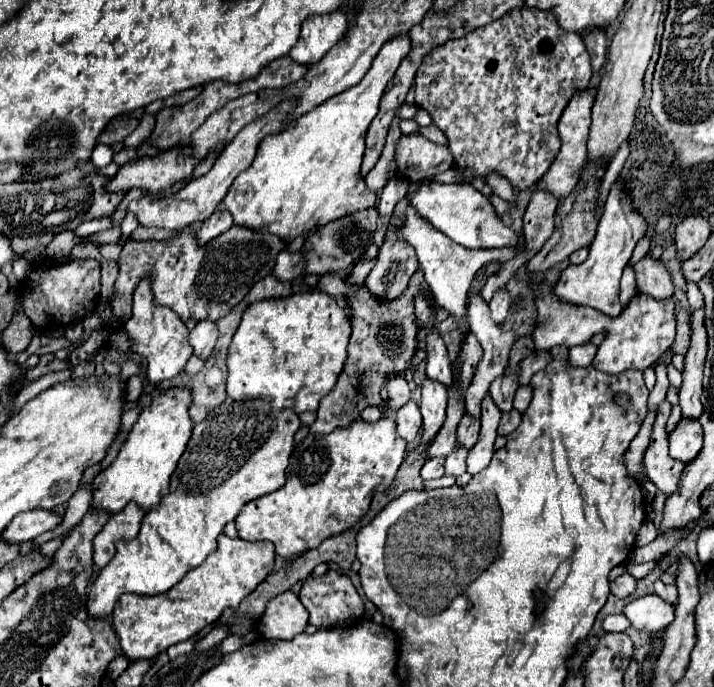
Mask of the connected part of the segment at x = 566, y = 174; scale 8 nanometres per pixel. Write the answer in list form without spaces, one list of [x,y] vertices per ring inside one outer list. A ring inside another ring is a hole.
[[[586,89],[586,91],[576,93],[576,97],[572,97],[568,107],[564,109],[564,113],[558,121],[558,133],[560,133],[560,141],[562,141],[560,153],[556,155],[556,161],[552,163],[548,173],[544,173],[544,177],[536,183],[536,189],[540,189],[540,185],[544,185],[544,189],[548,189],[548,193],[554,193],[558,199],[562,199],[576,187],[576,183],[580,179],[580,171],[586,165],[586,141],[588,141],[592,103],[594,103],[594,91]]]

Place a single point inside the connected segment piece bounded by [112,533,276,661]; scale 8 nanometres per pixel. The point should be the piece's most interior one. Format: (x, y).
(146, 626)

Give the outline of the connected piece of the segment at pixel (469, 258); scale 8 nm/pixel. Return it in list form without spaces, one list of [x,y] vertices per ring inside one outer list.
[[[404,197],[400,201],[400,205],[396,205],[392,217],[402,219],[402,225],[396,227],[396,237],[410,243],[416,249],[420,269],[424,271],[424,279],[426,279],[436,303],[456,319],[458,329],[468,331],[470,325],[468,325],[466,295],[468,295],[468,289],[470,289],[470,283],[472,283],[476,271],[488,261],[508,261],[508,259],[516,257],[524,251],[524,241],[520,241],[517,248],[510,247],[510,249],[468,249],[468,247],[462,247],[462,245],[454,243],[450,237],[446,237],[444,233],[440,233],[434,225],[424,221],[420,217],[420,213],[416,213],[416,209],[412,209],[412,205],[408,205],[408,197]]]

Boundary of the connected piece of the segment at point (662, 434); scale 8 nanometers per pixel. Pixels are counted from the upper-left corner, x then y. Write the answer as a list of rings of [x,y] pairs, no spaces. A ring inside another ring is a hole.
[[[664,401],[656,409],[656,421],[652,427],[650,447],[644,455],[644,469],[646,475],[654,481],[658,491],[670,495],[680,479],[680,473],[684,469],[682,461],[676,461],[668,455],[668,433],[666,433],[666,421],[670,417],[670,403]]]

